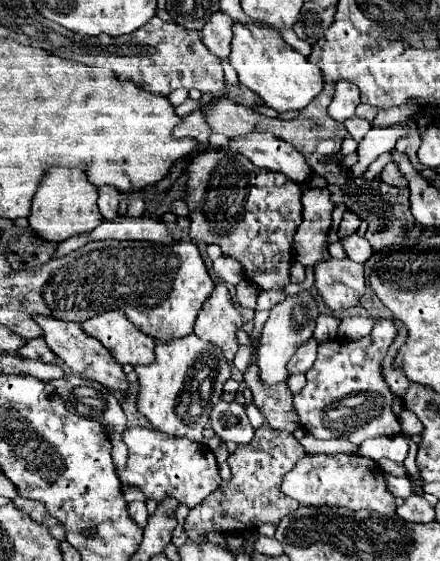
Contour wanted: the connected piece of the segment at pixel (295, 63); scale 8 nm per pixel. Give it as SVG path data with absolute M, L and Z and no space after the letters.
M234 23L232 53L228 59L232 67L238 71L240 83L254 91L268 107L272 107L278 113L304 109L324 87L320 67L312 65L304 55L292 49L280 37L280 33L256 23Z

